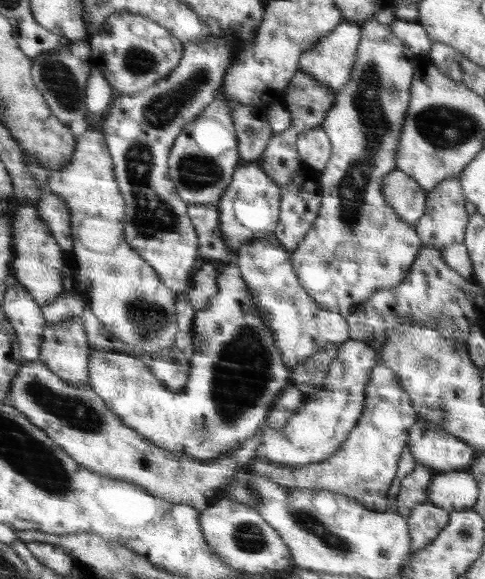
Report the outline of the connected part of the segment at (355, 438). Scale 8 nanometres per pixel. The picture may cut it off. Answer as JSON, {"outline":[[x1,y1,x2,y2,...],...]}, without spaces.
{"outline":[[380,357,379,365,371,370,371,378,365,386,365,410,337,452,325,461,299,466,277,466,275,462,267,462,267,458,255,458,248,471,291,488,333,490,339,494,349,494,371,510,387,510,387,492,395,480,397,462,401,462,399,456,402,456,409,444,410,429,418,420,413,400,400,381,393,368,387,366]]}

